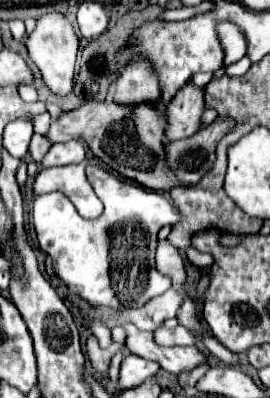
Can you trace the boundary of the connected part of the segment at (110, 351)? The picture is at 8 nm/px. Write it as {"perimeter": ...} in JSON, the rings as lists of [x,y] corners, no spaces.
{"perimeter":[[[90,335],[88,341],[86,341],[86,355],[88,355],[88,359],[90,359],[92,369],[94,369],[98,375],[104,375],[104,373],[108,371],[110,357],[112,357],[114,353],[118,353],[120,349],[122,349],[120,343],[112,343],[112,347],[102,349],[102,347],[98,345],[98,339],[96,339],[94,335]]]}

